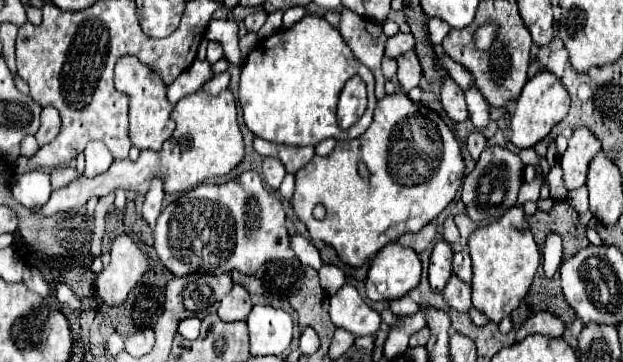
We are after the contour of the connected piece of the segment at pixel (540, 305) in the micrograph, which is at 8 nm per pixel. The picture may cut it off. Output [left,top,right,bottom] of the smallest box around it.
[511,271,575,327]

